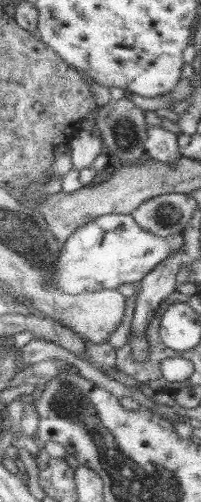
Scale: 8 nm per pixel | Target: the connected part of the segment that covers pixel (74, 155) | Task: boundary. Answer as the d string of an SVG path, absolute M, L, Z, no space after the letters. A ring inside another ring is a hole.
M81 128L69 140L67 146L72 169L77 171L84 167L90 167L94 158L104 151L101 139Z

